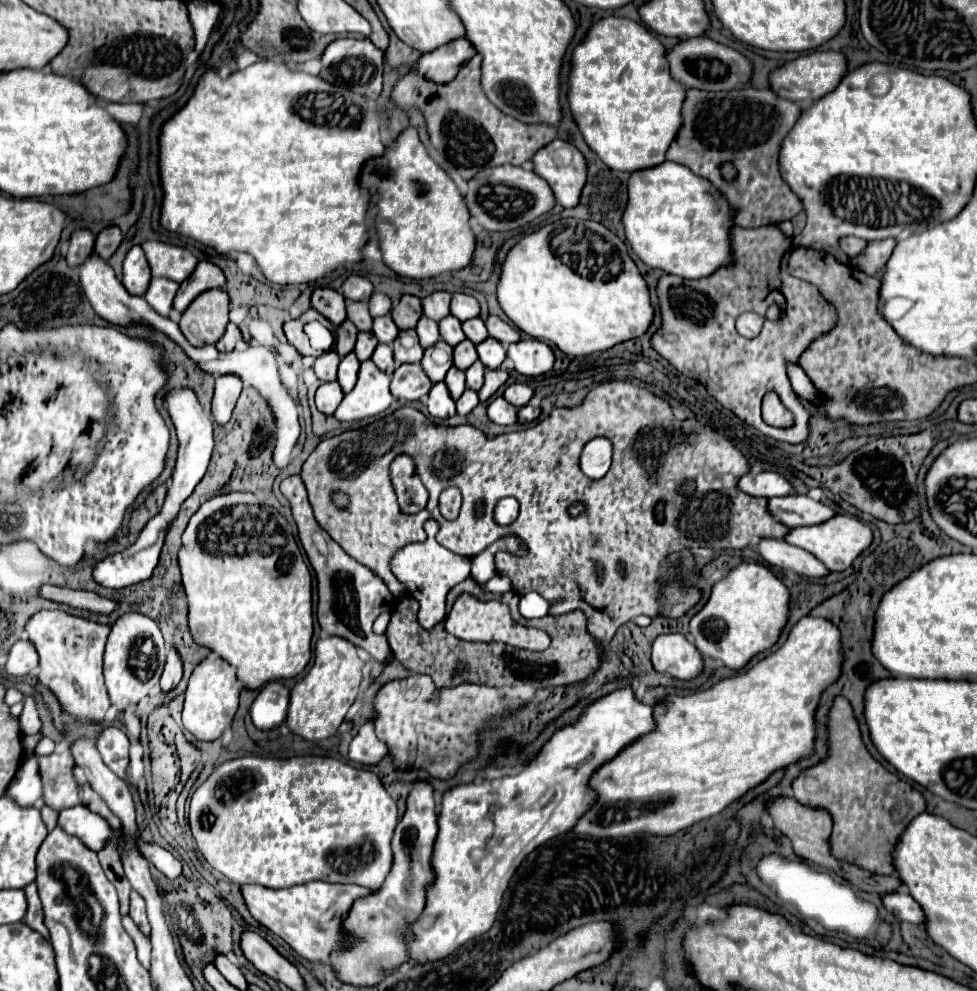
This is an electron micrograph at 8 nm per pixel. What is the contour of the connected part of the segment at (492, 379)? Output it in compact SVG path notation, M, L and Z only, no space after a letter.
M497 368L497 370L487 370L487 372L485 372L485 384L483 384L483 388L479 390L479 400L481 400L481 402L489 400L489 398L507 382L507 378L509 378L507 370L501 370L501 368Z

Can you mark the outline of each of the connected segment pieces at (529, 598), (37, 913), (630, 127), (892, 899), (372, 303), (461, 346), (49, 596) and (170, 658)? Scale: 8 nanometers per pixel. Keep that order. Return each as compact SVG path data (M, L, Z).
M531 592L527 596L521 596L519 600L519 614L523 618L541 618L547 614L547 602L537 594L537 592Z
M29 884L29 886L25 886L23 890L25 890L25 896L27 896L27 914L25 914L23 922L29 924L33 930L39 930L41 936L43 936L45 940L49 940L47 928L43 926L43 912L41 912L41 904L39 904L39 896L37 896L35 884Z
M607 16L591 24L589 32L571 54L567 92L571 116L587 146L613 170L633 172L663 162L665 150L675 138L675 128L679 128L679 106L683 104L683 84L677 84L669 76L663 50L661 42L643 24L629 18Z
M897 888L895 892L881 896L881 902L883 902L885 910L891 912L895 918L923 926L923 910L919 908L919 904L915 904L915 900L909 896L907 890Z
M373 292L369 298L369 312L371 316L383 316L391 310L391 298L379 292Z
M469 340L459 342L459 344L453 348L453 356L455 356L455 366L457 366L459 370L467 370L467 368L477 360L475 344L469 342Z
M47 584L47 586L41 586L37 594L45 600L67 604L67 606L77 608L77 610L87 610L91 614L109 616L119 608L119 604L115 600L101 598L95 592L87 592L87 590L69 590L69 588L59 588L59 586Z
M171 648L169 654L167 654L167 664L165 664L165 670L163 670L163 676L161 676L161 682L159 682L159 688L163 694L169 694L177 688L179 680L183 676L183 666L179 664L179 654Z

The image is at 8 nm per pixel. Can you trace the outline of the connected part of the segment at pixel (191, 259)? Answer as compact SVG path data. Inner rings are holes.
M148 240L141 247L153 276L163 276L175 282L183 282L199 262L187 248L170 243Z

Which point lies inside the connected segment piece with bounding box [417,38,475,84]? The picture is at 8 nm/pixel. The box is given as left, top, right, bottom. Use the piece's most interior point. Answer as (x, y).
(441, 64)

